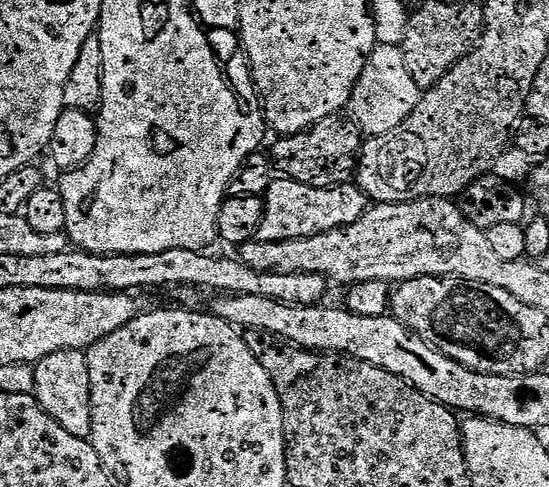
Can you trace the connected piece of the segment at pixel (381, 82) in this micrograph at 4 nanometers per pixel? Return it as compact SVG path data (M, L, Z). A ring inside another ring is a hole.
M377 45L362 68L362 76L358 76L350 103L350 117L368 138L389 134L403 127L420 102L421 93L420 86L414 84L414 76L410 76L410 68L406 68L403 49L399 45Z

